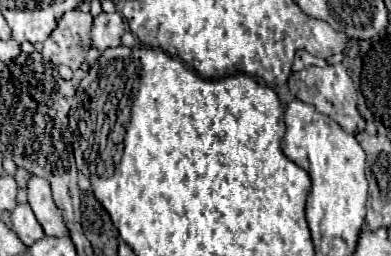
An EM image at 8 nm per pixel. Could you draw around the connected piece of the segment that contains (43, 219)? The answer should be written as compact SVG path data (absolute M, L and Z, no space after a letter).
M32 176L26 192L28 192L28 204L30 204L32 212L36 214L44 232L48 236L54 236L54 238L68 236L68 228L62 220L62 212L58 212L58 206L52 200L50 184L44 178Z

